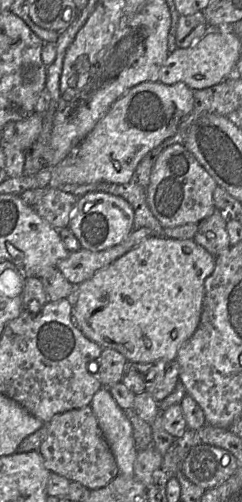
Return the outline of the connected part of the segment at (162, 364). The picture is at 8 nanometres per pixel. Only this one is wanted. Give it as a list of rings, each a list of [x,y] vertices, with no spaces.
[[[176,359],[157,361],[146,375],[146,391],[161,402],[174,391],[180,380],[180,367]]]

